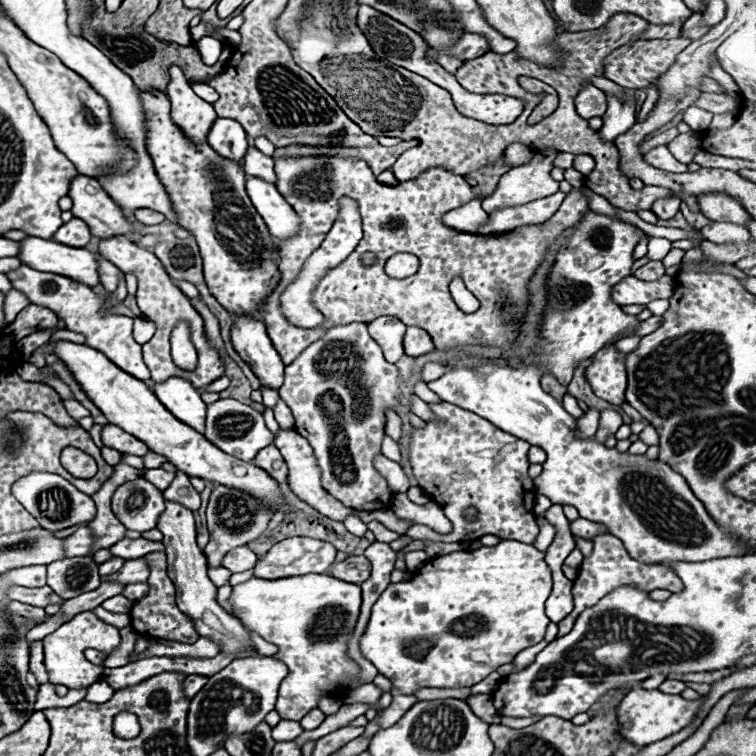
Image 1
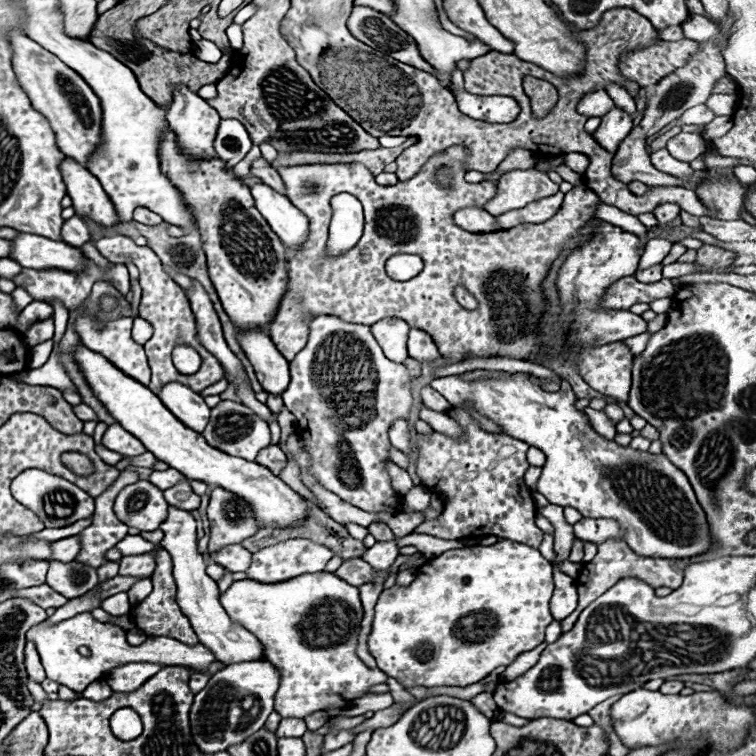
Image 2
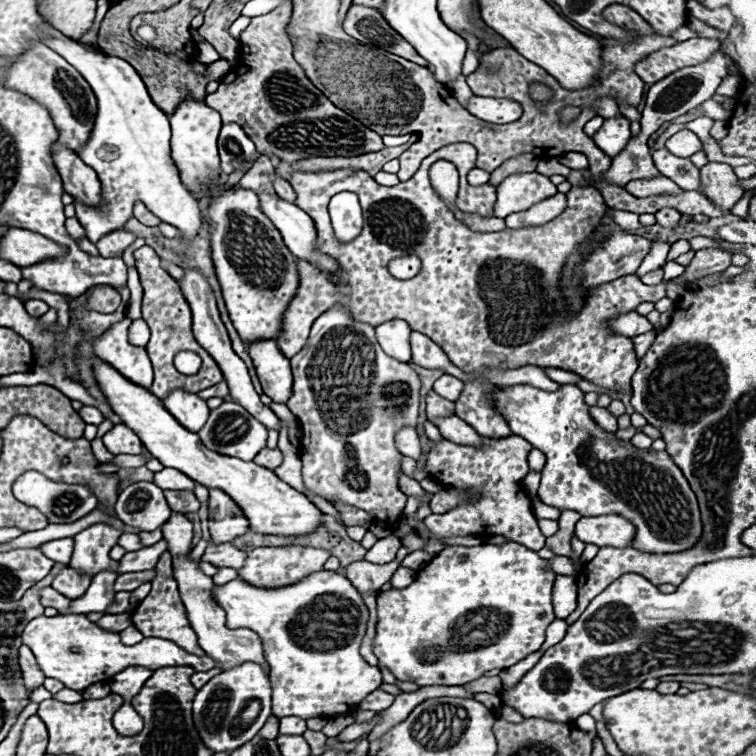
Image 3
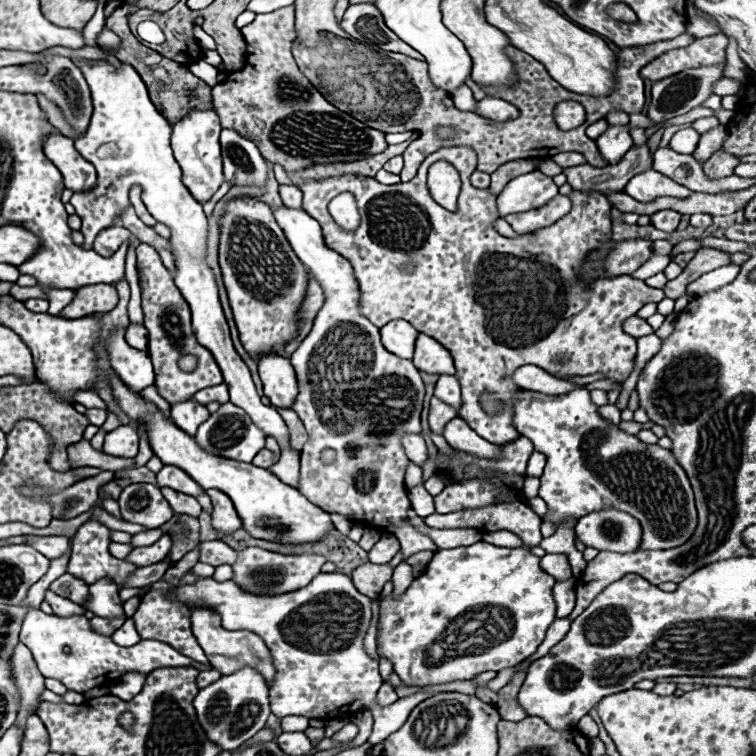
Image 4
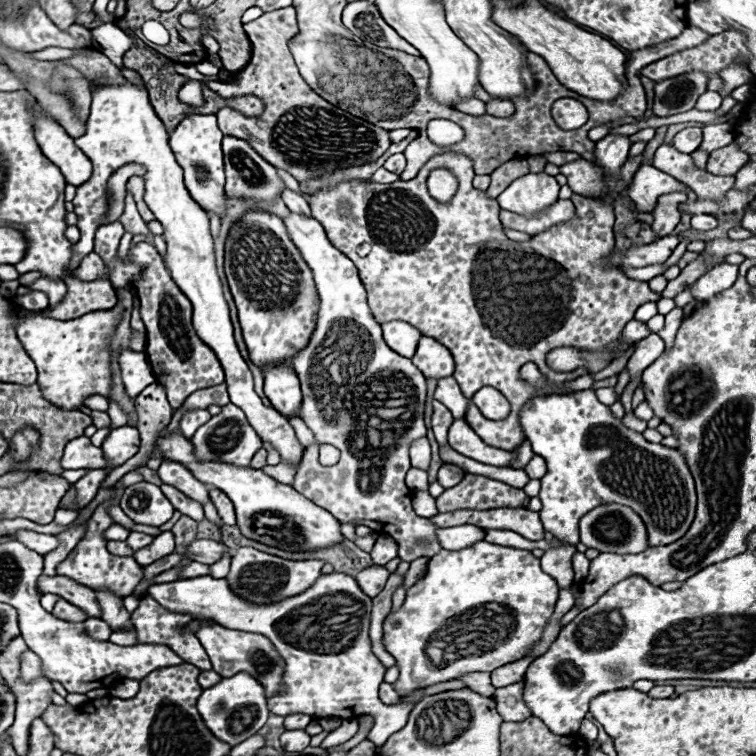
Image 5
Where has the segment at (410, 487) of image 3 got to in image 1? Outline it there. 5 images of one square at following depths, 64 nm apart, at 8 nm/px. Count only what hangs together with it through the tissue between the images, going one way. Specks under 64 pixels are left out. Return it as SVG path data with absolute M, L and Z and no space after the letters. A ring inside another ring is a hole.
M380 454L380 456L376 456L374 466L376 466L376 470L386 478L388 488L390 488L392 494L406 492L406 490L410 488L410 480L406 478L406 474L404 474L404 470L402 470L400 464L396 464L396 462L392 462L392 460L388 460L388 458L384 458L384 456Z

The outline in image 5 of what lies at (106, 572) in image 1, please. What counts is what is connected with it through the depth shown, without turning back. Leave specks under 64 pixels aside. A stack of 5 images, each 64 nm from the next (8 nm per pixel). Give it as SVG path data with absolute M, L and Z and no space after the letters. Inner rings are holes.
M96 592L102 610L102 620L106 620L110 624L110 628L114 632L118 630L126 630L130 624L130 612L124 608L122 598L110 594L110 592Z

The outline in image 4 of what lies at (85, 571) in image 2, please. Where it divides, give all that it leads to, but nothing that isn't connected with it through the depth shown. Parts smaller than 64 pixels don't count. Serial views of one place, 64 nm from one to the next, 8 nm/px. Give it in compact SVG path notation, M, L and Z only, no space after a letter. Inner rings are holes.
M62 574L60 578L56 578L56 580L48 586L48 590L52 590L54 594L60 594L62 598L68 598L68 600L80 604L80 606L86 604L86 602L88 602L88 596L90 596L88 584L80 582L78 578L74 578L74 576L70 576L70 574Z

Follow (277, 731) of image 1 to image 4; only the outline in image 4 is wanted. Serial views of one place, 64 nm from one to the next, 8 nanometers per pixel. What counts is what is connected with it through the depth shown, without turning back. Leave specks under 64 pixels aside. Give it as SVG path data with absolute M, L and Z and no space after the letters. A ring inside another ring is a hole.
M284 716L282 730L284 732L304 732L308 728L308 718L302 716Z

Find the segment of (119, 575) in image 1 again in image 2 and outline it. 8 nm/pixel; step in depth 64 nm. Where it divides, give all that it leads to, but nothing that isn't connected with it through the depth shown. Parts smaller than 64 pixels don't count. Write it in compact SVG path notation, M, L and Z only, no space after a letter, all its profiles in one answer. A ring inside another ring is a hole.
M154 550L136 556L122 556L120 558L120 576L140 576L148 578L154 572Z

